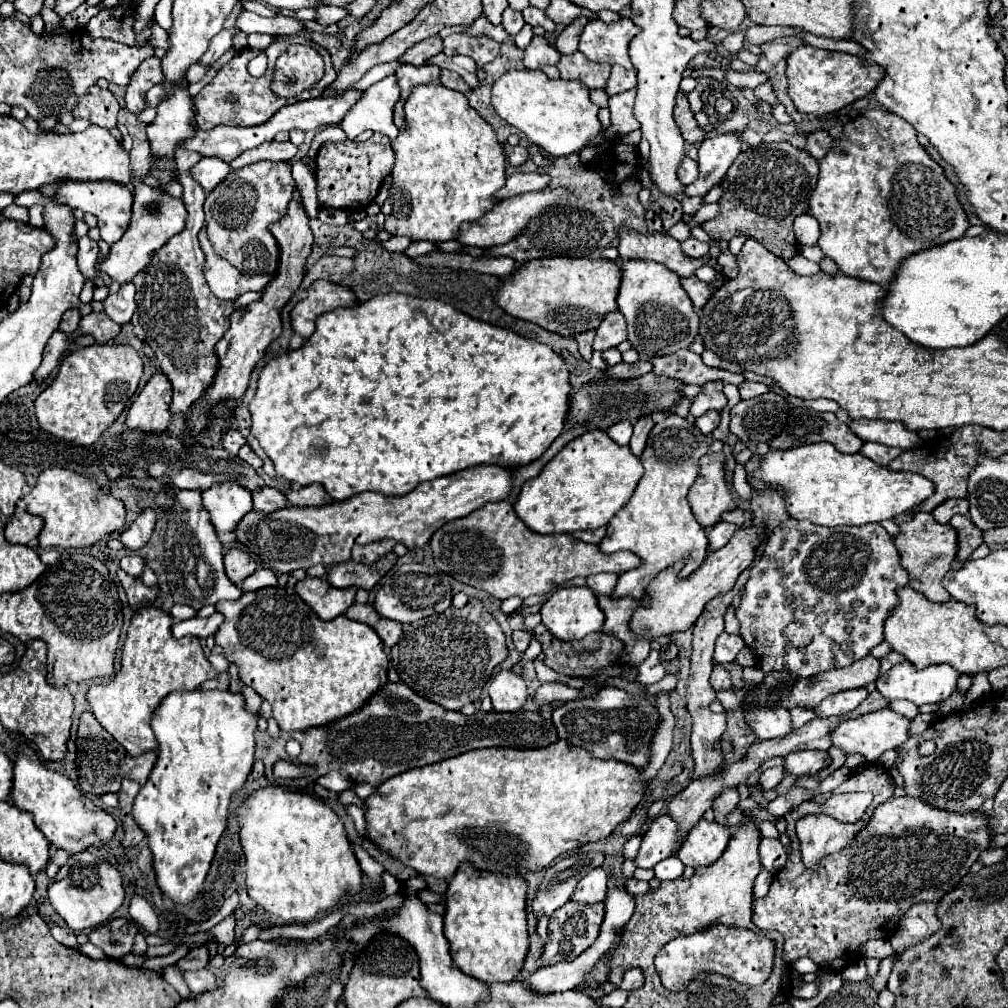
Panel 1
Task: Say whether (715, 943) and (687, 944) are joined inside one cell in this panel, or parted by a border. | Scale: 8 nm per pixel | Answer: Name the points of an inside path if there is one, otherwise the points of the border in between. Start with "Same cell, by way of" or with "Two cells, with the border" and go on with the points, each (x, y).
Same cell, by way of (690, 945)

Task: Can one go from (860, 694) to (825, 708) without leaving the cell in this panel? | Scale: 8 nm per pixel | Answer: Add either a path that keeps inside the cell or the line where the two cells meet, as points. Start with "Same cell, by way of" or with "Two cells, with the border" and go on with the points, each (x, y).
Same cell, by way of (844, 704), (829, 710)

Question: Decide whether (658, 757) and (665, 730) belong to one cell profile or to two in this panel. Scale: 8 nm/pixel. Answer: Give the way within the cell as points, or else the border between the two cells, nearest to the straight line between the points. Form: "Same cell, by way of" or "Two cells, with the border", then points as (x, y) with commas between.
Same cell, by way of (661, 744)

